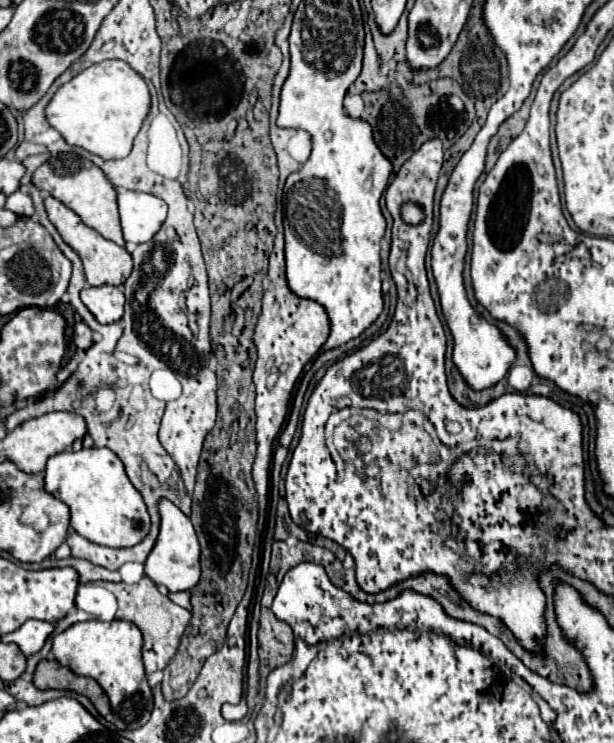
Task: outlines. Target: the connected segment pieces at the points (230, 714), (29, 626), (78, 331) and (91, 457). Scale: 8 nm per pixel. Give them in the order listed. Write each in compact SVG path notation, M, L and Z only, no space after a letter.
M239 702L239 704L225 704L223 706L223 718L225 720L243 720L247 714L247 704Z
M27 620L21 628L17 628L11 634L5 634L1 640L17 644L25 656L31 656L31 654L35 654L35 652L39 652L43 648L43 644L45 644L45 640L49 638L51 632L53 632L51 622Z
M77 322L75 332L73 332L73 342L77 348L87 350L93 344L93 330L85 322Z
M83 448L79 452L61 452L51 456L45 470L45 490L69 506L71 526L75 528L77 534L81 534L89 542L109 548L127 548L143 542L145 536L149 534L151 518L143 502L143 496L127 478L119 456L109 448Z

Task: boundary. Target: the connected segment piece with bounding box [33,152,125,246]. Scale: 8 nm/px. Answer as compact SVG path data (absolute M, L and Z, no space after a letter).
M75 152L57 154L35 170L33 184L39 190L45 190L57 200L61 200L71 210L75 210L81 216L81 220L93 230L97 230L103 238L113 240L119 246L125 246L119 222L119 210L117 210L117 190L111 184L111 180L105 176L105 172L99 166L95 166L91 160L81 158Z

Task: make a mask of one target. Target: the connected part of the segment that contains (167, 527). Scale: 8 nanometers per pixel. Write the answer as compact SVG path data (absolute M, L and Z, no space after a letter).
M165 498L159 502L159 512L161 512L161 532L159 532L155 550L151 550L145 562L145 574L157 586L165 586L169 592L193 590L201 578L201 546L199 546L195 528L191 520L173 502Z

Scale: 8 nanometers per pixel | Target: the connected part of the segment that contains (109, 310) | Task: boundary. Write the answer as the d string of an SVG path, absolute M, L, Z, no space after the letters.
M85 284L85 288L81 290L81 300L101 324L117 322L123 316L125 294L117 286L91 286L91 284Z

